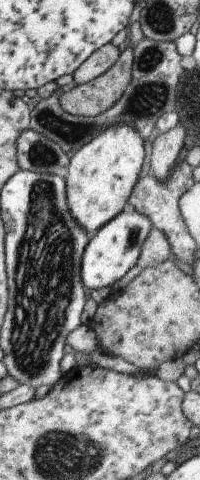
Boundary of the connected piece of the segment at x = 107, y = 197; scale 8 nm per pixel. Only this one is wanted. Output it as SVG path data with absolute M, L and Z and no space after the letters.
M117 124L95 134L93 140L70 153L63 178L66 207L89 236L128 207L128 196L144 161L142 141L130 126Z

